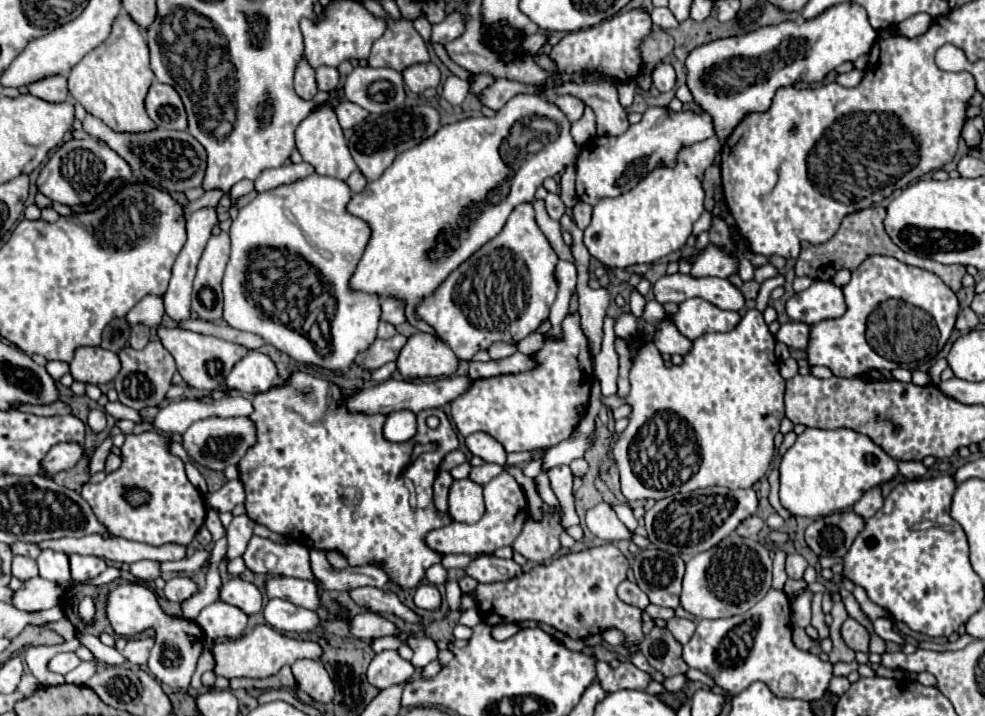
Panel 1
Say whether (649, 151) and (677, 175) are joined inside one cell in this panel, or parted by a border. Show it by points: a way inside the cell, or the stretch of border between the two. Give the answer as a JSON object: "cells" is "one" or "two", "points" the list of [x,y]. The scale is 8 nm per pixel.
{"cells":"two","points":[[632,189],[637,186],[641,179],[644,179],[651,173],[655,167],[662,164],[673,166],[681,147],[691,146],[693,143],[701,143]]}

